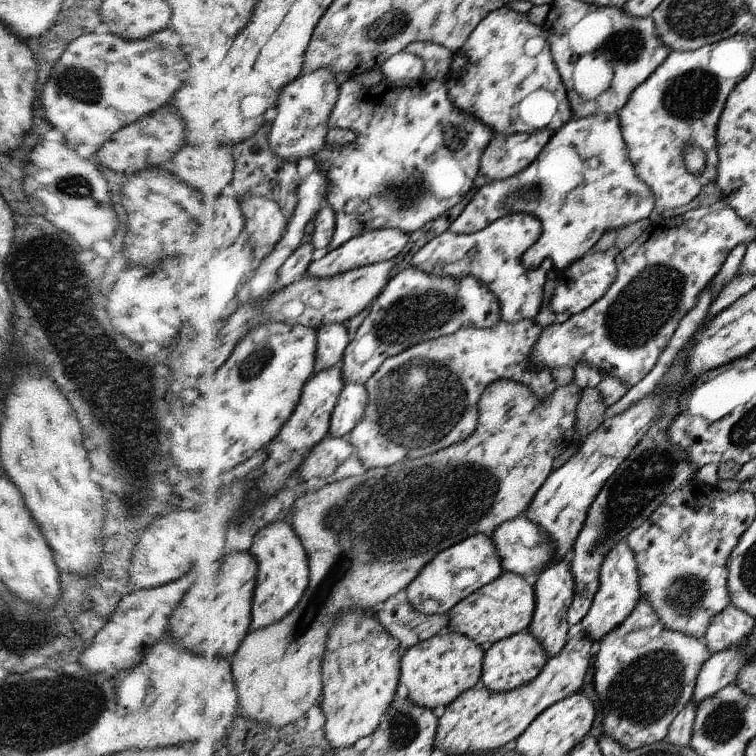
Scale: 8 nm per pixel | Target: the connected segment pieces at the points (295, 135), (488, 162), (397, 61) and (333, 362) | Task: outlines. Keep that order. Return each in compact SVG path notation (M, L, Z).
M330 69L305 71L283 90L277 106L279 113L273 121L271 143L277 155L287 160L288 166L295 166L300 158L315 158L327 146L331 118L340 95L341 86L336 82L336 73Z
M546 129L530 134L496 134L483 154L480 174L492 181L517 175L539 158L553 134L554 132Z
M406 50L388 59L381 70L385 74L385 79L397 85L402 80L422 78L424 68L426 68L426 64L422 57Z
M345 323L322 327L319 332L317 372L321 373L342 364L352 341Z

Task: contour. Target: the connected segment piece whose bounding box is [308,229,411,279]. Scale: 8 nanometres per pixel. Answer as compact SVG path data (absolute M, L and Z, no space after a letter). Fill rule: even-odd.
M378 229L375 231L365 231L363 234L356 235L350 243L344 244L343 247L331 250L325 257L314 261L309 268L308 276L325 279L350 272L354 269L394 261L400 254L406 250L410 244L411 236L400 229Z

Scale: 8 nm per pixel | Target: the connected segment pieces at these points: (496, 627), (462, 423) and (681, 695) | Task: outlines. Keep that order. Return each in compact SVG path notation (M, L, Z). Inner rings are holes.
M505 571L498 579L452 607L447 614L451 618L448 631L470 637L477 645L482 646L484 652L487 652L499 640L526 631L531 626L537 602L535 587L528 584L523 576Z
M500 320L494 327L461 328L451 335L420 343L388 359L367 382L371 396L367 415L360 426L351 432L351 443L355 444L357 454L367 470L390 468L412 457L417 459L442 449L450 449L454 443L467 439L478 426L480 395L494 381L508 379L527 384L540 398L554 392L556 382L553 377L550 378L550 370L546 367L533 369L529 363L529 356L542 332L543 327L533 320L517 323Z
M642 597L631 615L598 642L592 661L594 690L600 700L599 706L602 706L603 726L608 736L632 751L666 740L671 724L691 700L702 668L711 656L712 652L703 640L666 628L650 601Z

